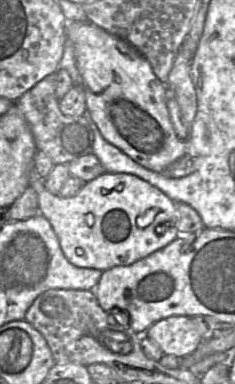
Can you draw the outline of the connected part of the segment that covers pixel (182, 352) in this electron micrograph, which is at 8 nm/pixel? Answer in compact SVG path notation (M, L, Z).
M171 316L154 323L145 334L155 341L165 355L184 358L203 342L196 324L189 316Z

